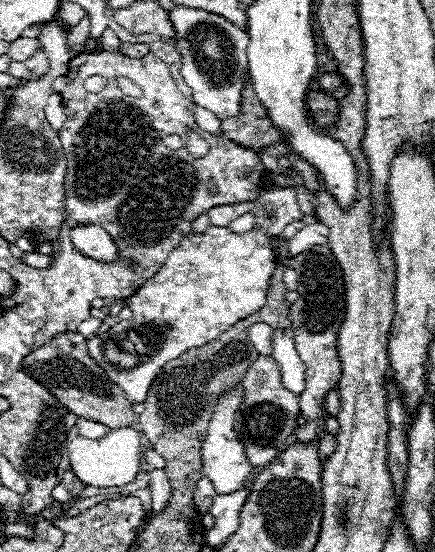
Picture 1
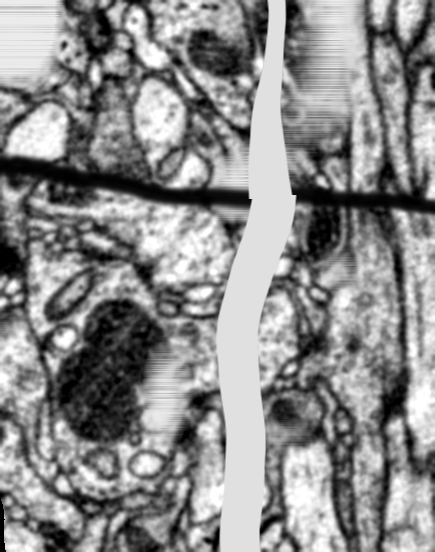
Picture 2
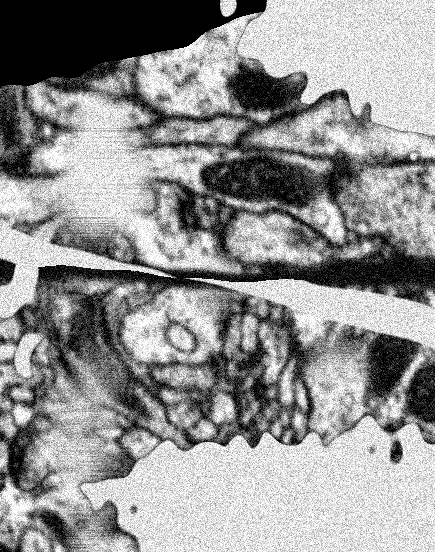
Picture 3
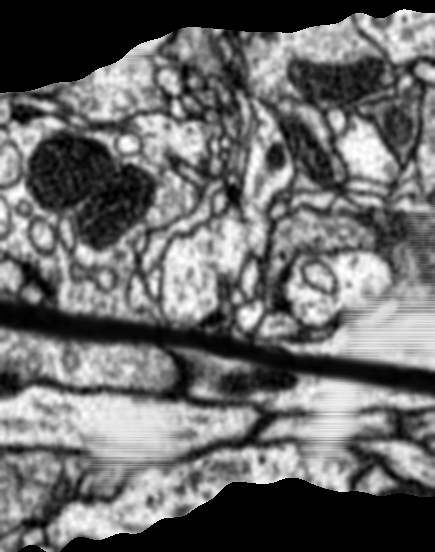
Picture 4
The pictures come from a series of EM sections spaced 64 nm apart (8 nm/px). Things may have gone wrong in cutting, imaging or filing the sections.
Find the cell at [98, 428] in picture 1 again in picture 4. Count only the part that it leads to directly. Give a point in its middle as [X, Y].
[338, 120]

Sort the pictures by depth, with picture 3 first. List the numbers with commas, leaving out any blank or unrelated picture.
3, 4, 2, 1

